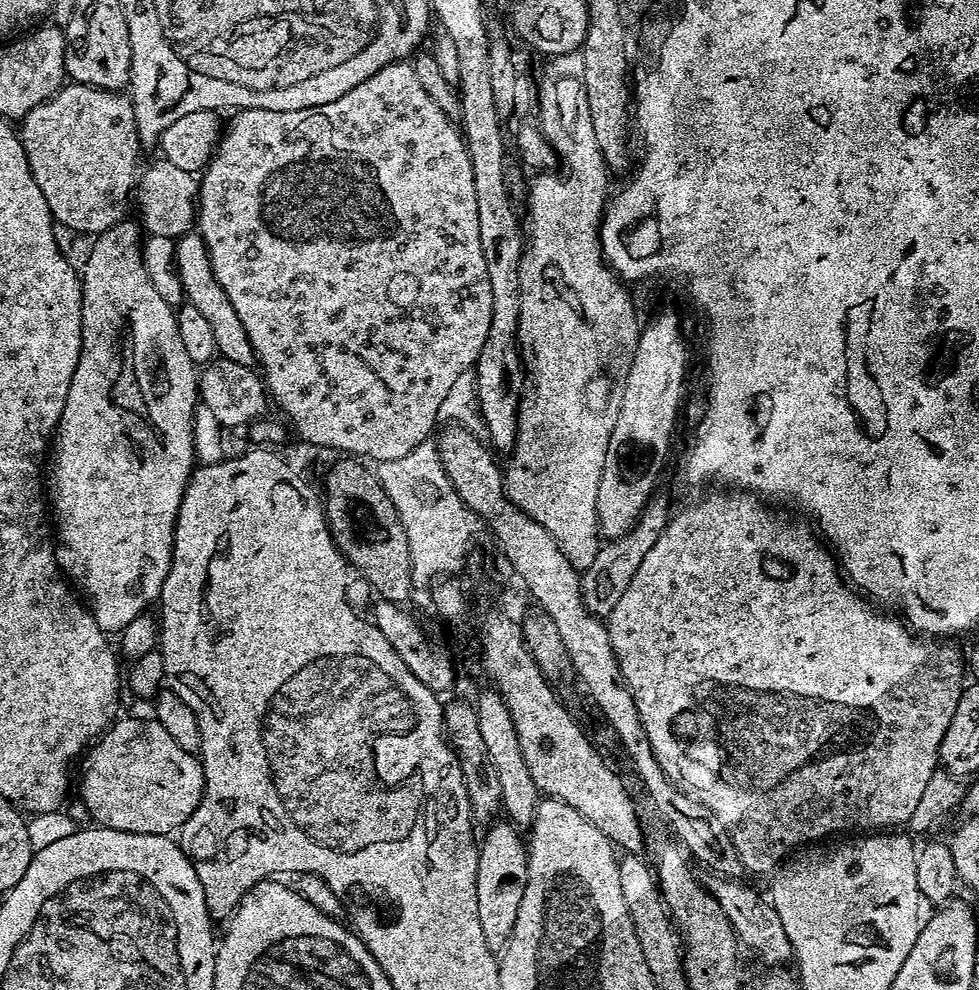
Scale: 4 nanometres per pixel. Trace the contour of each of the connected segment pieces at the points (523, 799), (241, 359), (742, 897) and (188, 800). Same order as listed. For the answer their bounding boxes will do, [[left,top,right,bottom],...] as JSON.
[[474,690,540,829],[176,230,254,365],[702,874,792,966],[79,716,205,835]]

